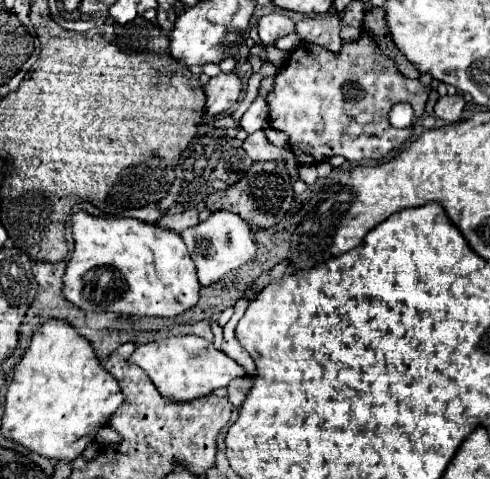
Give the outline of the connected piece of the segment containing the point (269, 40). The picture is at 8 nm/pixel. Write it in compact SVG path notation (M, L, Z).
M280 12L266 14L258 20L258 34L260 34L260 40L264 44L274 44L276 38L286 36L294 30L296 30L296 22L284 14L280 14Z

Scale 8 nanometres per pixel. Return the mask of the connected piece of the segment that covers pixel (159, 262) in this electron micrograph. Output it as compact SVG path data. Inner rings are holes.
M84 210L72 216L74 254L64 274L64 296L84 312L114 312L122 316L178 316L198 302L198 278L190 252L180 234L138 218L102 218Z

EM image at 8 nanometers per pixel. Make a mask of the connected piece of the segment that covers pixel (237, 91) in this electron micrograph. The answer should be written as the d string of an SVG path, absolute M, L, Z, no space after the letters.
M236 70L228 72L228 74L220 72L218 76L208 80L208 84L204 86L204 92L206 92L206 98L208 98L204 122L208 122L216 114L230 112L236 106L240 94L242 94L242 78Z

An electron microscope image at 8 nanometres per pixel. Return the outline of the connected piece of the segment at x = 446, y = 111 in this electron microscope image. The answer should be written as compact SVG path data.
M454 94L454 96L442 96L434 108L434 114L444 120L446 124L452 124L452 122L458 122L460 116L462 116L462 110L464 110L466 102L460 94Z

